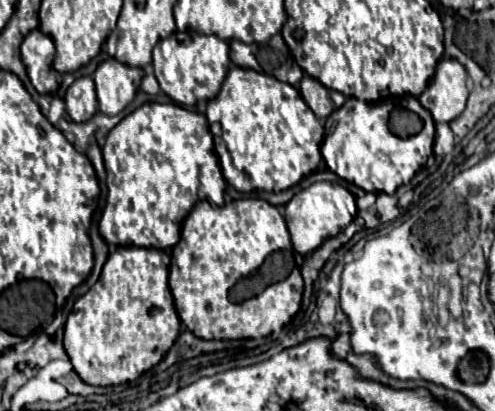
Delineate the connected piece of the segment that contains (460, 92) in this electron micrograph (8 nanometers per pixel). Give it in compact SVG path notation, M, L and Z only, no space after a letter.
M440 59L434 79L418 97L422 107L432 113L436 123L454 121L464 111L466 99L466 69L454 59Z

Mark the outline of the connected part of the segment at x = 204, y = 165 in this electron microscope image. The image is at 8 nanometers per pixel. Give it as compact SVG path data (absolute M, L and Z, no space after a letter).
M146 103L134 113L126 115L108 133L102 153L108 173L108 201L100 219L100 235L106 239L106 243L170 249L178 243L180 227L188 211L192 211L198 201L208 199L210 203L224 205L226 181L214 153L208 121L202 113L188 111L175 103Z

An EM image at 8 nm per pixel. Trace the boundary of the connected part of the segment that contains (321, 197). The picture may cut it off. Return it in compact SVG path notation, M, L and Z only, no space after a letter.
M328 181L312 183L308 189L296 193L286 205L286 213L284 213L294 251L298 251L300 255L308 255L316 251L326 239L338 235L346 225L350 225L354 217L348 211L348 199L354 199L354 197L342 185L328 183Z

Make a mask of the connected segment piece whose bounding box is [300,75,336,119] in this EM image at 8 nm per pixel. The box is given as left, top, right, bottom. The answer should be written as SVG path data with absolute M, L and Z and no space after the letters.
M308 75L300 83L300 93L302 93L304 101L308 103L308 107L314 111L314 115L320 119L328 117L336 109L336 103L332 101L332 95L330 95L330 89Z

